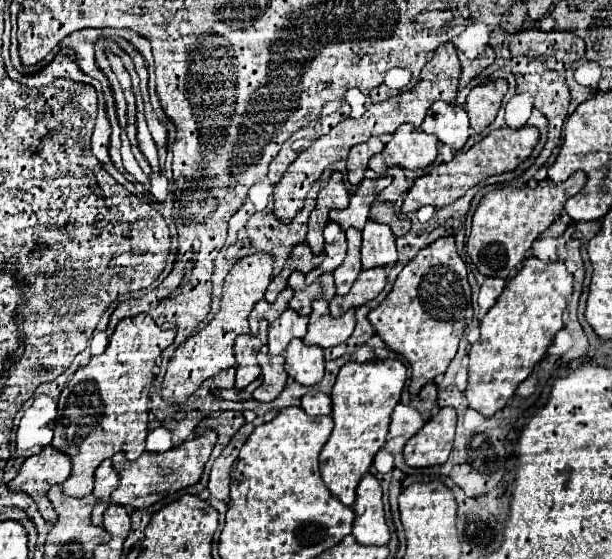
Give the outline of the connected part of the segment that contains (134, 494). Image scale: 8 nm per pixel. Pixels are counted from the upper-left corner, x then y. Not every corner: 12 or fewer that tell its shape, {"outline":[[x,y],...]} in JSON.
{"outline":[[216,433],[166,453],[112,457],[112,503],[148,509],[196,485]]}

